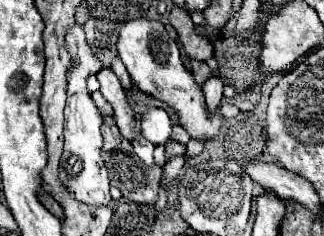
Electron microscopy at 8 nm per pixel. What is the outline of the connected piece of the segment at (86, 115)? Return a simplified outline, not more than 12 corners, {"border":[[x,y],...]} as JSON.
{"border":[[80,24],[64,110],[60,182],[84,204],[110,204],[102,116],[86,78],[102,62]]}

